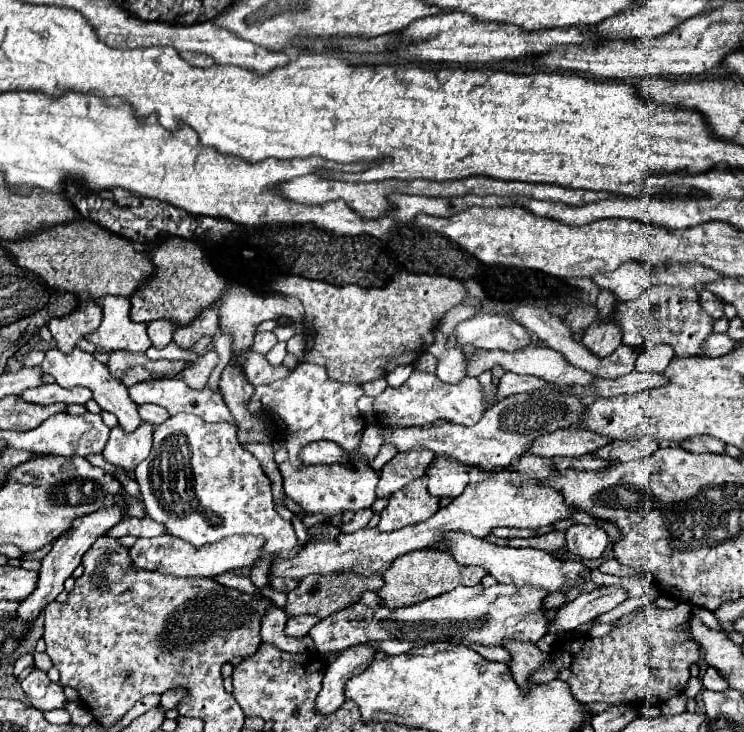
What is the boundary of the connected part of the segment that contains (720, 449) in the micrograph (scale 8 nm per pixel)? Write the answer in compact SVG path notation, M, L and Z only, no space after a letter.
M693 436L689 440L681 442L681 448L693 452L693 454L703 454L703 452L713 452L713 454L723 454L725 452L725 442L713 438L713 436Z

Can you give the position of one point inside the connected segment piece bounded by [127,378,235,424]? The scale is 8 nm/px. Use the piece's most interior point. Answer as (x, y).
(172, 393)

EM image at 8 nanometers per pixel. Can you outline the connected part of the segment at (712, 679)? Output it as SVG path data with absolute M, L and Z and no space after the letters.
M707 668L705 674L703 674L703 686L707 690L727 690L727 680L723 678L723 674L717 670L717 668Z

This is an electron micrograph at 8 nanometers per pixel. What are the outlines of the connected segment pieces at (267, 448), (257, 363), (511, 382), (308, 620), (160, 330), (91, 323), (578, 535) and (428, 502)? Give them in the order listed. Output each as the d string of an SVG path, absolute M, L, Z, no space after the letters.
M245 444L243 448L245 448L247 452L251 452L251 454L259 460L263 472L269 476L271 486L273 486L275 510L279 512L279 516L281 516L283 520L291 520L291 518L293 518L293 512L287 510L285 504L283 504L283 486L281 486L281 476L279 476L275 458L273 458L273 446L271 446L271 444Z
M247 352L247 358L245 358L245 374L247 374L247 380L249 380L253 386L281 380L281 378L289 376L291 372L293 372L293 368L287 368L287 366L283 366L283 364L281 364L281 366L269 364L263 354Z
M506 372L499 381L498 393L494 400L487 402L487 408L497 404L503 398L521 392L532 392L541 389L548 384L535 376L518 375L512 372Z
M309 614L309 616L291 616L287 626L285 626L285 634L293 636L293 638L303 638L311 630L311 626L315 626L319 620L321 618L315 616L315 614Z
M155 320L147 324L147 334L155 348L165 348L173 340L173 330L175 324L171 324L171 320Z
M87 298L79 300L77 308L63 316L63 318L53 318L47 326L57 342L57 348L67 354L71 352L81 338L87 336L87 332L93 332L99 326L99 320L103 318L99 302Z
M575 524L567 530L567 548L579 558L599 558L609 544L605 530L597 526Z
M419 478L407 484L405 488L397 490L391 498L387 508L381 512L379 530L393 532L405 526L419 524L431 518L439 510L439 498L427 492L427 480Z

